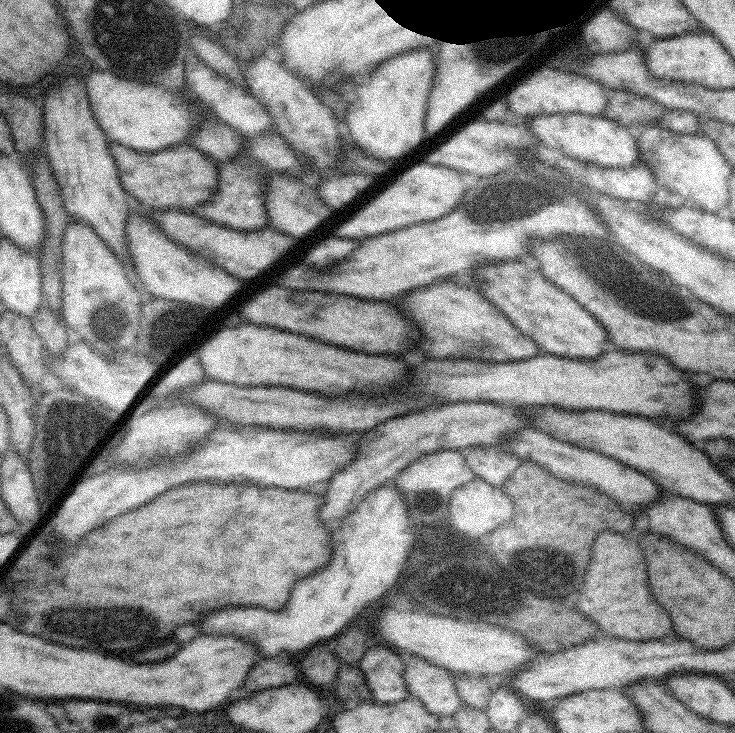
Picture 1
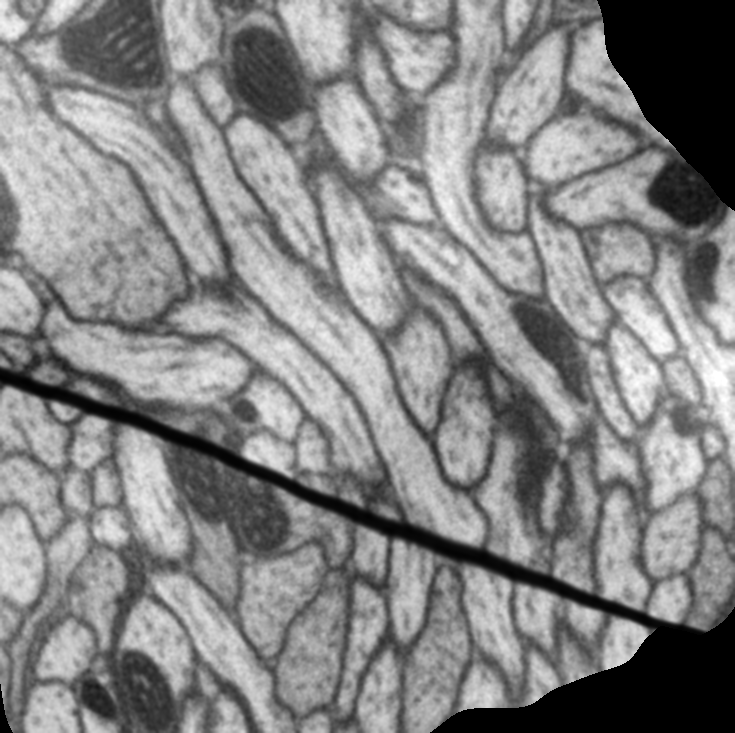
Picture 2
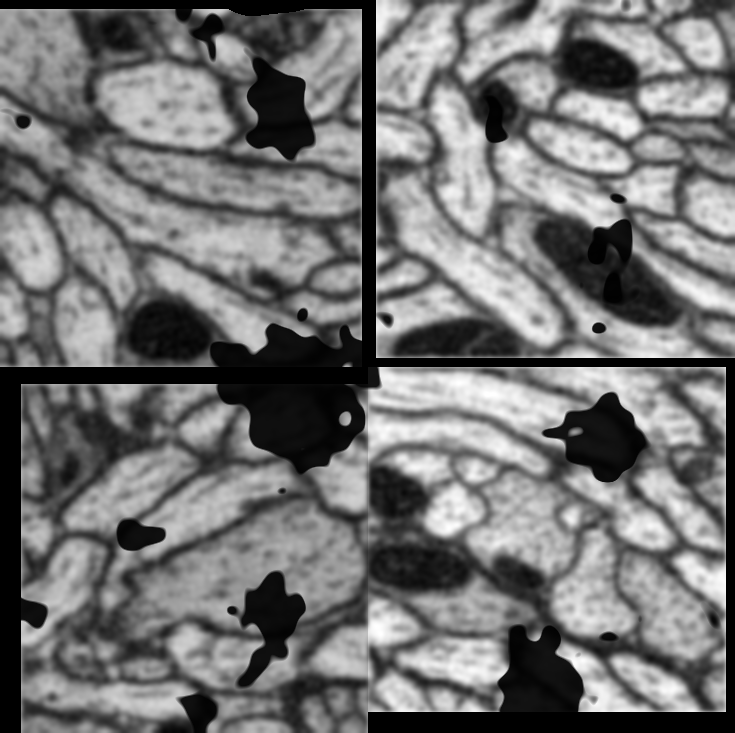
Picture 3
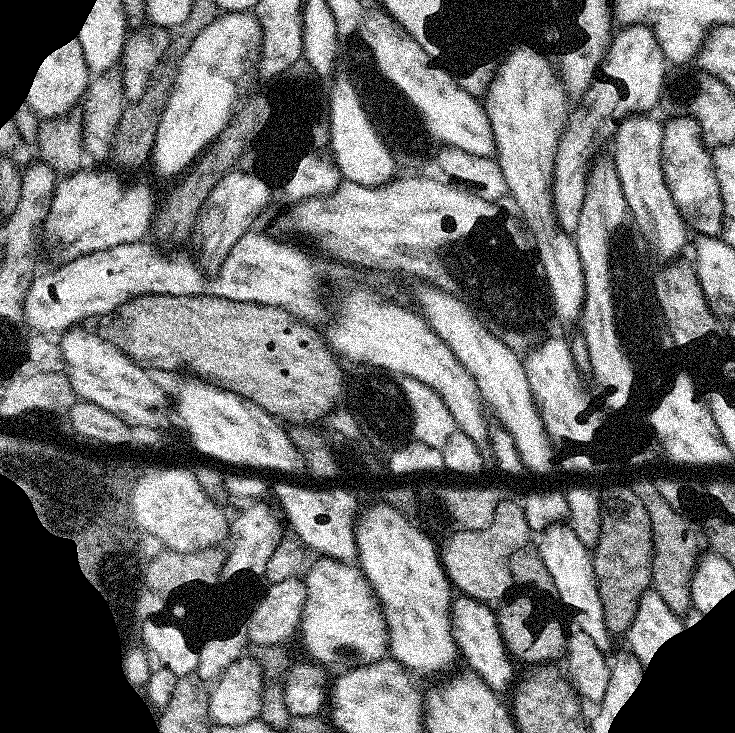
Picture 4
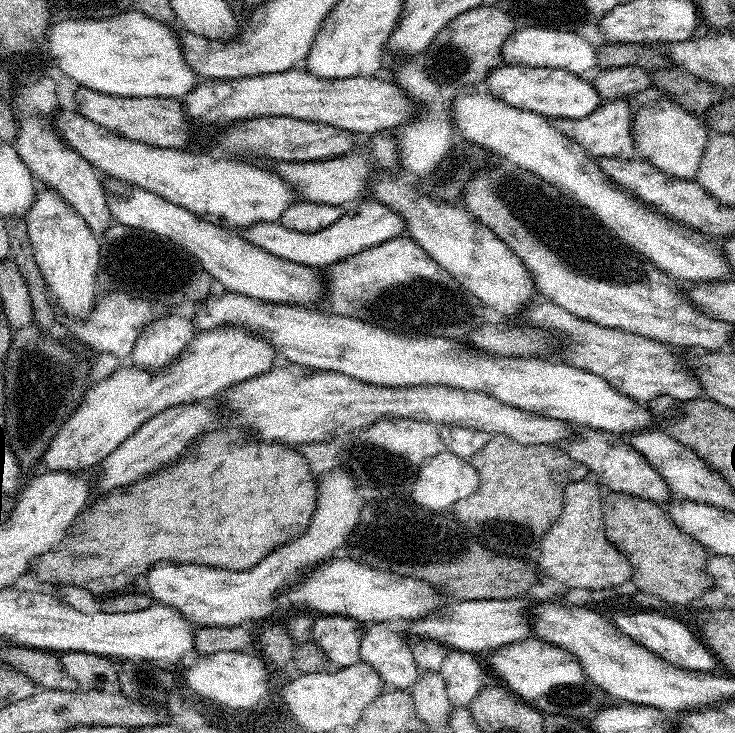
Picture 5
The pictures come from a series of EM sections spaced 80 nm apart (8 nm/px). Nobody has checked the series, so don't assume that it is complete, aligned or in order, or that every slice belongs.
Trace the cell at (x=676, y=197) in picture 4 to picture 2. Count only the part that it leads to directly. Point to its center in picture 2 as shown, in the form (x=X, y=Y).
(x=639, y=377)

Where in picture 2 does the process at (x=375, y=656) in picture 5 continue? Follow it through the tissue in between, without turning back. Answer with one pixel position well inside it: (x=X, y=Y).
(x=93, y=440)

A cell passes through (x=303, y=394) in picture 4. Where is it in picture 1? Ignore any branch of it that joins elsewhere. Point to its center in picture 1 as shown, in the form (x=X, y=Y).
(x=199, y=547)

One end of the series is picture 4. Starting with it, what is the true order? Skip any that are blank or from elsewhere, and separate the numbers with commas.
4, 3, 5, 1, 2

